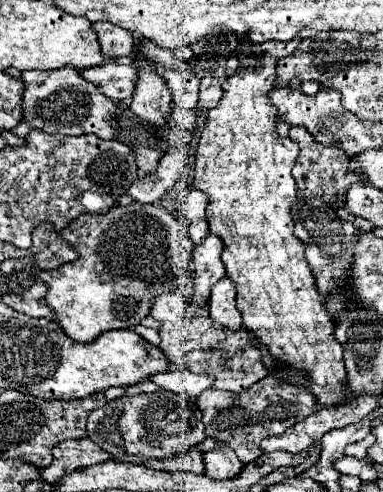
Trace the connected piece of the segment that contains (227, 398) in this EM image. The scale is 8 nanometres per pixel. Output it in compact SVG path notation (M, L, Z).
M269 374L261 382L255 382L249 390L243 390L239 394L209 388L197 398L197 406L203 412L203 424L207 436L221 438L223 442L227 442L237 452L241 462L247 464L257 456L261 456L259 442L263 438L283 434L289 426L295 424L297 414L301 414L299 418L305 418L311 414L313 408L317 408L311 396L313 394L309 394L307 390L295 388L293 384L277 378L275 374Z

